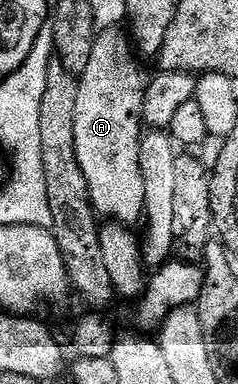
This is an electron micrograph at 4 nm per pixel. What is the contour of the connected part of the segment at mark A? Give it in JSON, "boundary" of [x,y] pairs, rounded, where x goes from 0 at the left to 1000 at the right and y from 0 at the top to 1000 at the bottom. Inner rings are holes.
{"boundary":[[[508,76],[424,81],[399,96],[370,177],[353,177],[328,203],[319,240],[319,417],[336,417],[336,448],[353,448],[353,469],[370,469],[378,534],[395,539],[399,560],[517,583],[592,581],[613,555],[588,385],[605,357],[605,279],[622,214],[609,201],[597,206],[597,182],[580,174],[576,156],[584,159],[550,102]]]}

